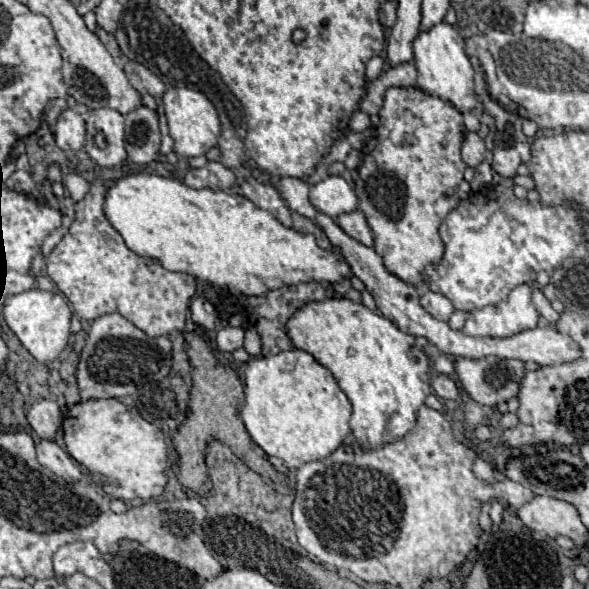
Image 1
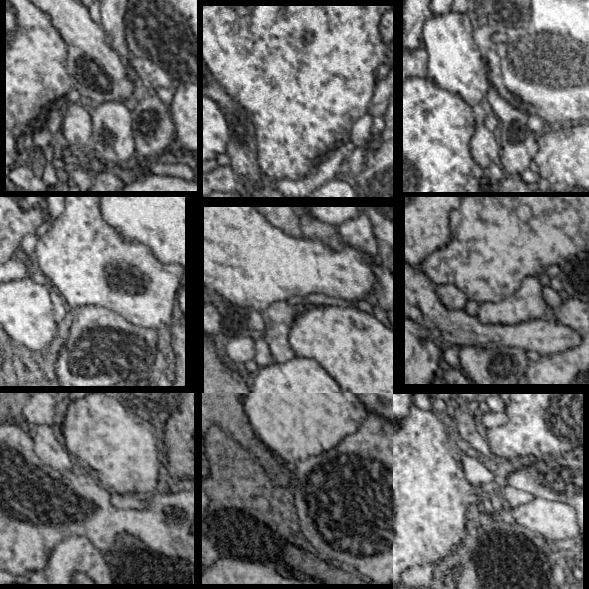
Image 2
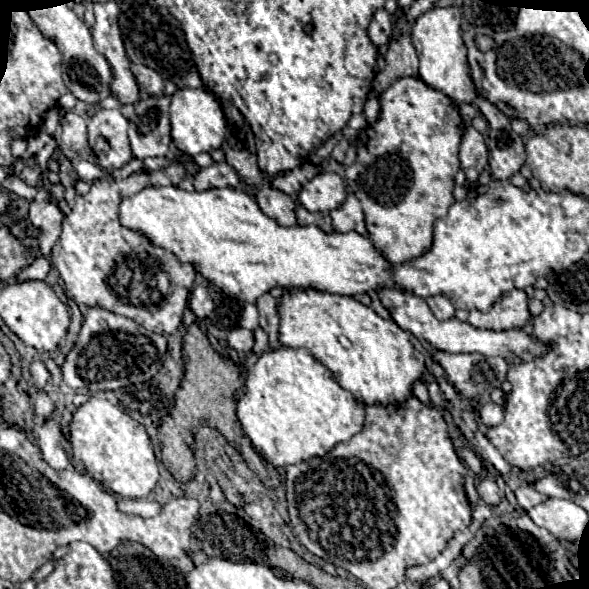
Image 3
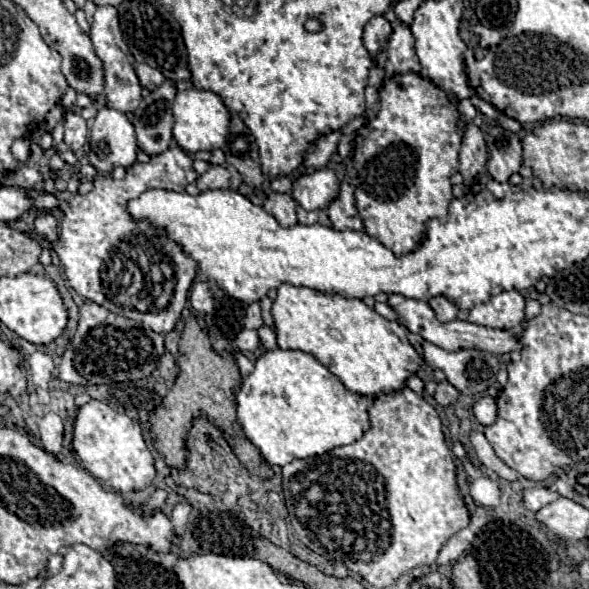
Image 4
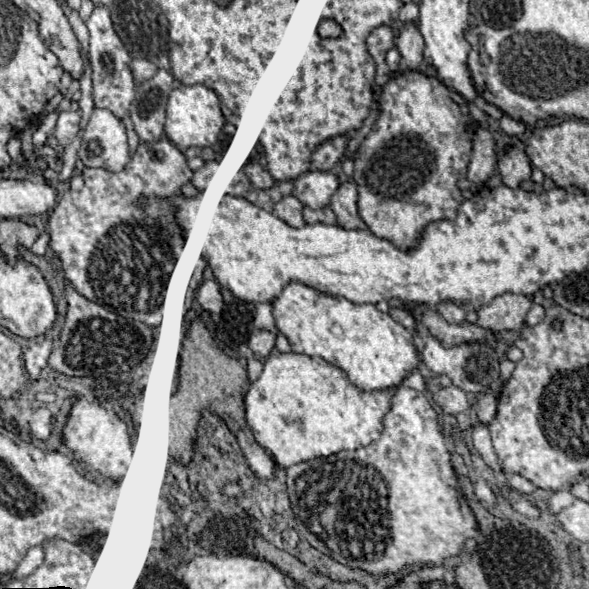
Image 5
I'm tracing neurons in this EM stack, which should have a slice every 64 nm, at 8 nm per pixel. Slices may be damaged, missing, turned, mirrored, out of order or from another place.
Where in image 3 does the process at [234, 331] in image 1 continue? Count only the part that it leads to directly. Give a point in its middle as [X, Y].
[241, 340]

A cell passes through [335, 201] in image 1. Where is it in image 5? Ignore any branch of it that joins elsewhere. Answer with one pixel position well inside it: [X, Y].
[315, 189]

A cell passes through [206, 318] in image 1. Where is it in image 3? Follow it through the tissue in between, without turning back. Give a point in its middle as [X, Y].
[203, 306]

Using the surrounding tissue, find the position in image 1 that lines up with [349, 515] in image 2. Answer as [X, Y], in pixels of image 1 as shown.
[344, 520]

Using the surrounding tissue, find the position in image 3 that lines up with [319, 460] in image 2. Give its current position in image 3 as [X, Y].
[314, 465]

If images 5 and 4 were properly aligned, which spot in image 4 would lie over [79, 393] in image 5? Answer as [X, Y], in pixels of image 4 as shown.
[89, 396]

